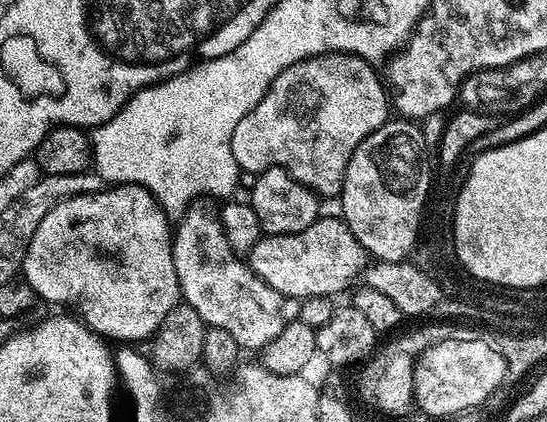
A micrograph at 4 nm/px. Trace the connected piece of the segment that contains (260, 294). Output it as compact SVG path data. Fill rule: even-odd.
M193 206L179 217L172 237L174 270L178 274L183 303L193 307L201 315L207 327L221 327L232 334L241 349L263 350L270 341L278 338L278 334L284 329L286 300L278 290L272 289L262 278L256 276L247 263L232 249L224 233L224 227L220 225L219 215L208 208L200 207Z

